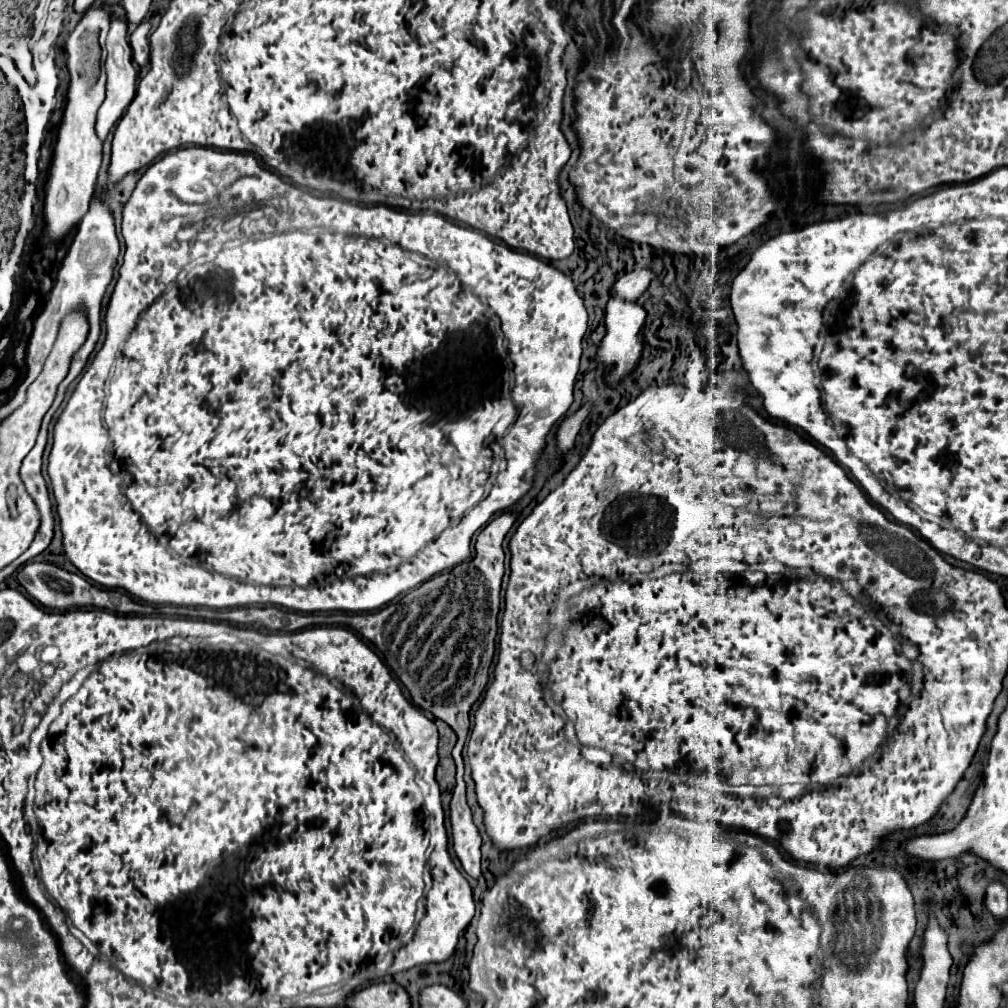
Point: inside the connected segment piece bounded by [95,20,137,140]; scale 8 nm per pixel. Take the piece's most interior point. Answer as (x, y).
(121, 75)

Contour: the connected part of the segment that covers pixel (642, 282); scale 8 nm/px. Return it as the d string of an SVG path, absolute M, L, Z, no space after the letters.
M633 270L625 276L621 276L615 284L613 284L613 294L621 300L627 300L627 302L635 302L649 286L653 278L653 272L651 270Z

